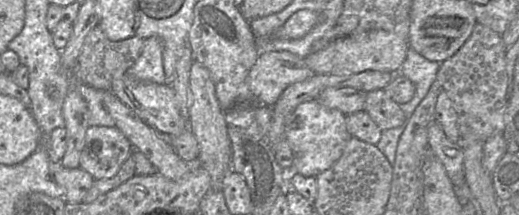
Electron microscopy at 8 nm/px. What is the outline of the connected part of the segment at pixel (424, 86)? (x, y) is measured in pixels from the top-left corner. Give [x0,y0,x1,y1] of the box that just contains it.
[399,46,440,119]

